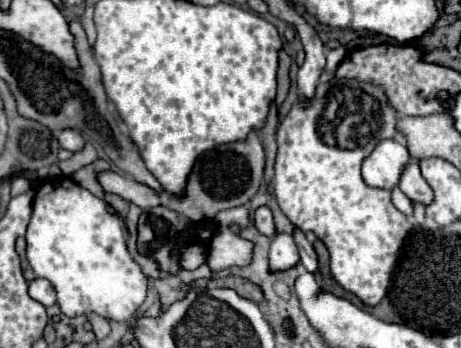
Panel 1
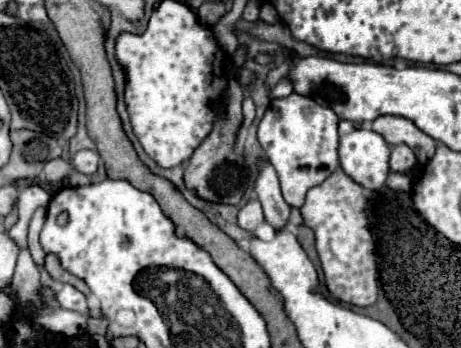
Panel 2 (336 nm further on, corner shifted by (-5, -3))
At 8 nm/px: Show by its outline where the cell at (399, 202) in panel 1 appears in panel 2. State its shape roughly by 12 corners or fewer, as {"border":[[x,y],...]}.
{"border":[[390,172],[386,184],[390,190],[412,188],[408,174]]}

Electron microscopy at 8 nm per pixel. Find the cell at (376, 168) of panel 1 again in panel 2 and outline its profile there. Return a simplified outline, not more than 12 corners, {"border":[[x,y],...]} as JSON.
{"border":[[340,122],[340,166],[378,190],[390,146],[370,128]]}

